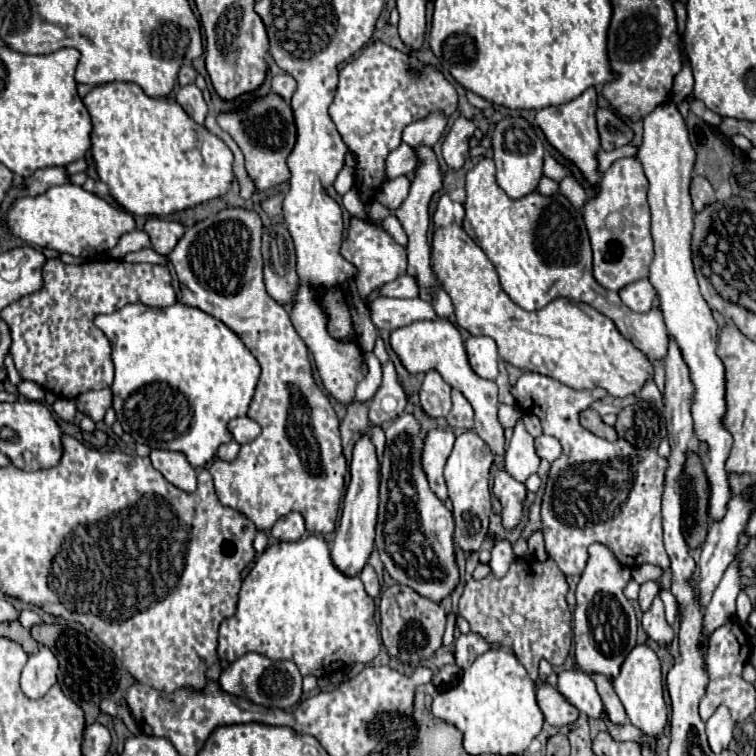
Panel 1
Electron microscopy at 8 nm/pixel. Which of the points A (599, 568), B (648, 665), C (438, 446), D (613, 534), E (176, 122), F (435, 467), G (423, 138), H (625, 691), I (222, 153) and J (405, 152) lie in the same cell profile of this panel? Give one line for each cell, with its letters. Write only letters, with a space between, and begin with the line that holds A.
A
B H
C F
D
E I
G
J

